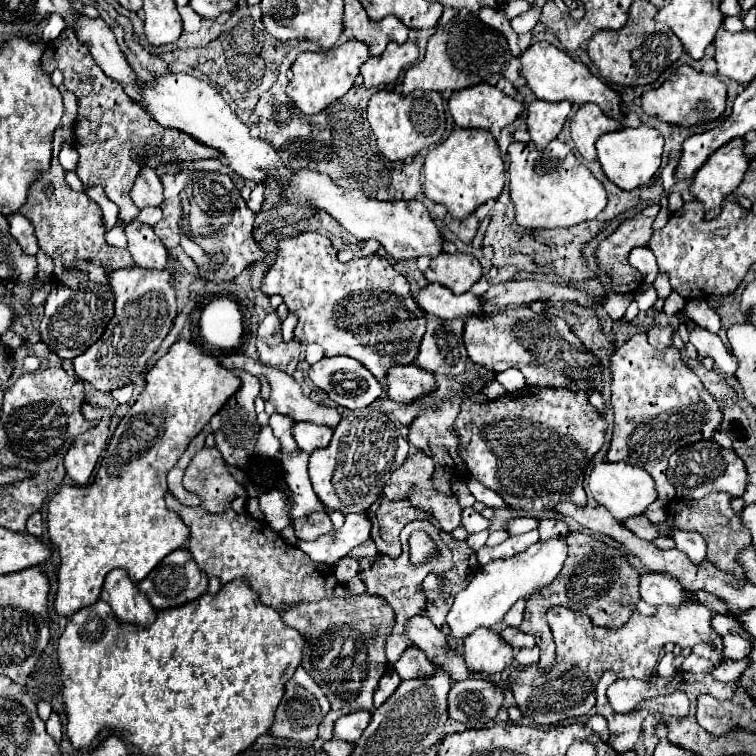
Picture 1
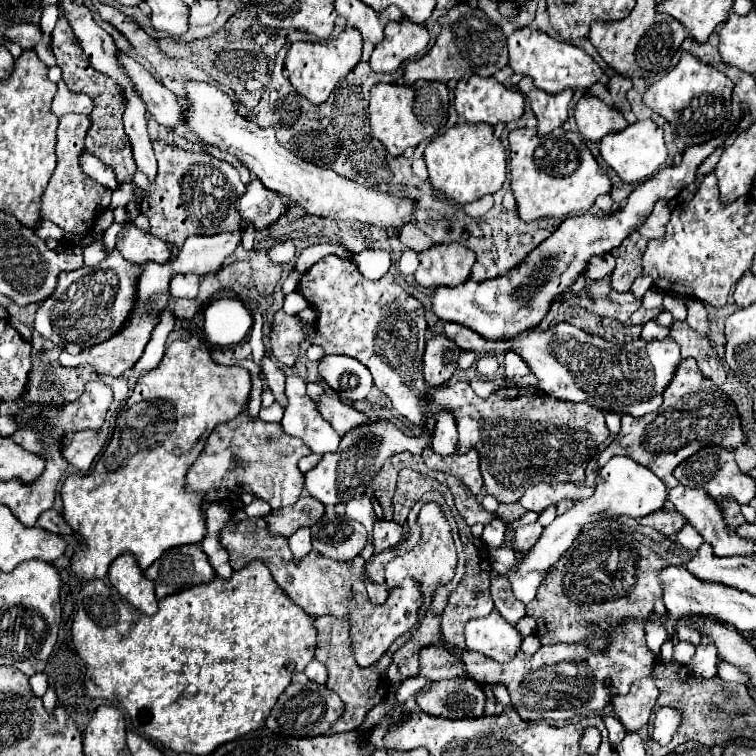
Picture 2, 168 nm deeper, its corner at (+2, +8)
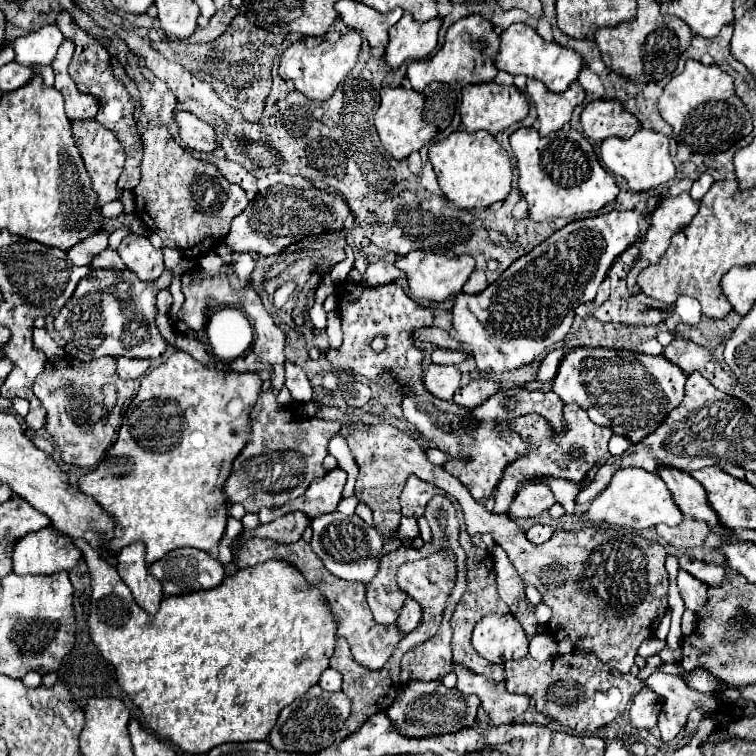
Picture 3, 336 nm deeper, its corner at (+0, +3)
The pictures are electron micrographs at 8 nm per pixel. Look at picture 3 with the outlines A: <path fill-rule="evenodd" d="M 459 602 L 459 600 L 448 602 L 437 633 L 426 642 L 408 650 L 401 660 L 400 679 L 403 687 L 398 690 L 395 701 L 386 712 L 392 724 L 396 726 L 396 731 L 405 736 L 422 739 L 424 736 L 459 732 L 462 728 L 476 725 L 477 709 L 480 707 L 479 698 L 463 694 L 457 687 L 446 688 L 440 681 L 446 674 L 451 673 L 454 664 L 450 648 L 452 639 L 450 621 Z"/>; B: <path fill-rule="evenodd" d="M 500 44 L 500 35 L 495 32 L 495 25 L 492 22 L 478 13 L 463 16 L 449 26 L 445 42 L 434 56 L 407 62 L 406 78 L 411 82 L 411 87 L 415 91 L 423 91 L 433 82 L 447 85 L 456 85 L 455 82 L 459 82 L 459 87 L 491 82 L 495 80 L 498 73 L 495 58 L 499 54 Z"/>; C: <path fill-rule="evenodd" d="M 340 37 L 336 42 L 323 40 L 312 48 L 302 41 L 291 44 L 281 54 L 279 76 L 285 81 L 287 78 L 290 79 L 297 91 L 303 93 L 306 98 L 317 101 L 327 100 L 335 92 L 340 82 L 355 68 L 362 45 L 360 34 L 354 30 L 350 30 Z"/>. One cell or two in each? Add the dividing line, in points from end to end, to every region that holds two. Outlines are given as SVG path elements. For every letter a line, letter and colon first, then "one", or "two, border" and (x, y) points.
A: two, border (439, 681), (436, 679), (428, 681), (411, 679), (403, 686)
B: one
C: one

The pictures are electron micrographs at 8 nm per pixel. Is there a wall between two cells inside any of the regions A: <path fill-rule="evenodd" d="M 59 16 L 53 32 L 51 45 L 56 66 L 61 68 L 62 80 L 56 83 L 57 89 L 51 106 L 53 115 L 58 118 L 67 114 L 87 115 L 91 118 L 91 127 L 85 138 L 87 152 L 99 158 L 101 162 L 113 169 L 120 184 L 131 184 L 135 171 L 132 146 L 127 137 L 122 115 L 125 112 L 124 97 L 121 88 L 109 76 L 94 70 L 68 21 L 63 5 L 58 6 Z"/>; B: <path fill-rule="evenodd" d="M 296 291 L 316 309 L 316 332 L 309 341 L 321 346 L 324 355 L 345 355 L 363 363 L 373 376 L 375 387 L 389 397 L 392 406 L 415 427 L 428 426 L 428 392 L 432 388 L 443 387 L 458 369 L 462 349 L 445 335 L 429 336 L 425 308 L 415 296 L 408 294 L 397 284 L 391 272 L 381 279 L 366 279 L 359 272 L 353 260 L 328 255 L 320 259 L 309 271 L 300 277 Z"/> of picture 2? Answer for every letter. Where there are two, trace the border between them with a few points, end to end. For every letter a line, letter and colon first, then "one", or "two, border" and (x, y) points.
A: two, border (62, 80), (74, 92), (84, 92), (92, 99), (93, 108), (87, 115)
B: two, border (429, 336), (425, 342), (421, 358), (424, 380), (431, 388)

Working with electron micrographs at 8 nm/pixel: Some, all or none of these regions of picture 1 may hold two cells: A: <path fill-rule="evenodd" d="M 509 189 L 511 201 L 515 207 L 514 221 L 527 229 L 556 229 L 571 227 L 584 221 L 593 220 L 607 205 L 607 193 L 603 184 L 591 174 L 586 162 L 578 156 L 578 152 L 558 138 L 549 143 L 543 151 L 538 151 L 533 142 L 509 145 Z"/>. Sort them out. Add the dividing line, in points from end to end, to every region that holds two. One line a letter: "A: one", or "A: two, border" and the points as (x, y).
A: one

